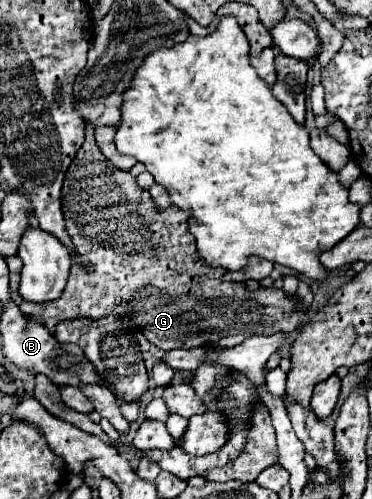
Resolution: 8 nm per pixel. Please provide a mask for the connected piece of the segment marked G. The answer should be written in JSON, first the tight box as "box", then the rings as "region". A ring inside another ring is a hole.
{"box":[21,127,305,349],"region":[[[85,127],[85,143],[77,151],[63,183],[63,213],[67,215],[67,231],[81,257],[89,259],[95,271],[81,267],[71,267],[71,275],[61,299],[49,305],[21,307],[29,317],[41,317],[49,333],[55,333],[55,325],[63,319],[91,317],[99,319],[109,313],[121,317],[131,317],[131,323],[141,329],[141,333],[159,349],[193,349],[203,345],[213,347],[235,347],[253,335],[273,335],[291,333],[305,323],[305,311],[291,311],[295,307],[295,297],[287,297],[281,289],[257,289],[247,291],[243,283],[225,283],[221,279],[211,279],[207,275],[195,275],[191,269],[171,269],[169,265],[169,243],[183,241],[185,227],[189,227],[189,213],[177,207],[159,211],[149,195],[143,191],[131,173],[117,169],[99,151],[93,127]]]}

